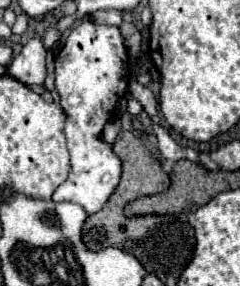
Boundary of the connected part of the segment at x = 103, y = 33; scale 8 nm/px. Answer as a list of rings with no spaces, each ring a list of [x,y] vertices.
[[[84,19],[82,23],[74,25],[66,37],[66,43],[62,51],[56,55],[56,89],[60,93],[60,105],[66,111],[66,139],[68,139],[68,151],[72,157],[72,169],[68,179],[54,191],[54,201],[72,201],[86,209],[88,215],[100,211],[110,195],[114,193],[120,173],[122,173],[122,161],[114,155],[112,145],[102,143],[102,129],[108,123],[114,105],[126,91],[126,73],[128,73],[128,53],[124,47],[124,39],[120,35],[118,27],[110,25],[98,25],[90,19]]]

